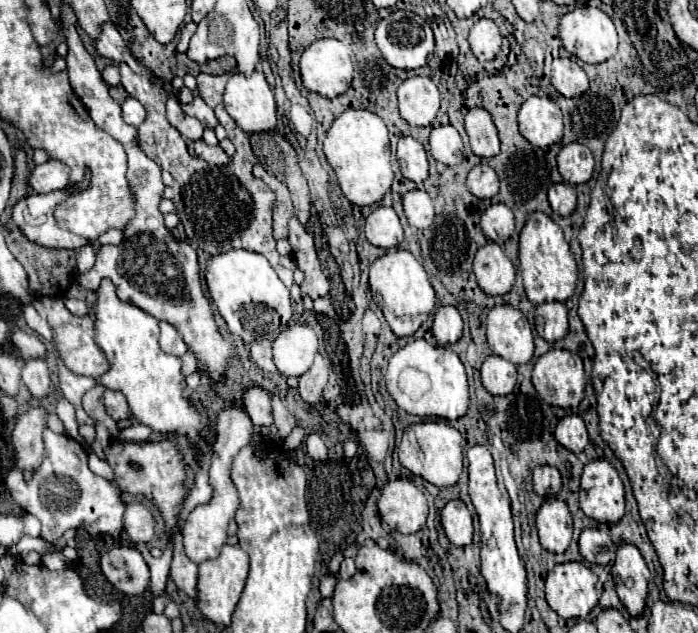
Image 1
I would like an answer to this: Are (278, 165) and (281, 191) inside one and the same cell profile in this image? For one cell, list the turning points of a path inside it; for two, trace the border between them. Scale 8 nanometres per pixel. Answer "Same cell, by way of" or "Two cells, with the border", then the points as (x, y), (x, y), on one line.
Two cells, with the border (259, 163), (269, 174), (274, 175), (276, 179), (279, 179), (288, 186), (291, 200), (294, 204), (295, 216)

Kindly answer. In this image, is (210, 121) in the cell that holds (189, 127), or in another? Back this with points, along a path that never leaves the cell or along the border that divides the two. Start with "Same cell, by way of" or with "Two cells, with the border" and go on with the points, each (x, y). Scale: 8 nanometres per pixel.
Two cells, with the border (181, 104), (182, 109), (188, 115), (196, 117), (205, 128)

